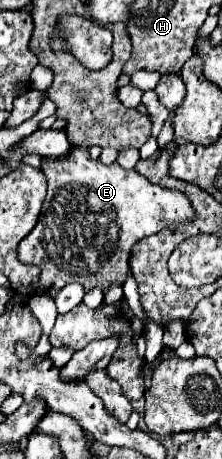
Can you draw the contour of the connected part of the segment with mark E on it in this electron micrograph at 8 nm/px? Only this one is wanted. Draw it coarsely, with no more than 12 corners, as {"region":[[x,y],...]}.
{"region":[[84,147],[48,181],[18,259],[44,293],[122,285],[126,253],[194,219],[162,189]]}

